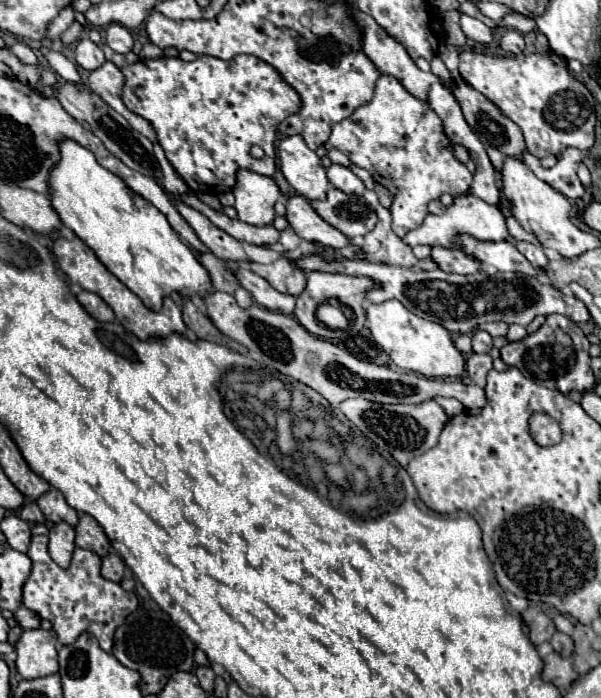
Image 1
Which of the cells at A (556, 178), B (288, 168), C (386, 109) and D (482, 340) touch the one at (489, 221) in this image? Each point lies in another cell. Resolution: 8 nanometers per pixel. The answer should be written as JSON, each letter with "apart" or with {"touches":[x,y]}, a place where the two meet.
{"A":"apart","B":"apart","C":{"touches":[417,226]},"D":"apart"}

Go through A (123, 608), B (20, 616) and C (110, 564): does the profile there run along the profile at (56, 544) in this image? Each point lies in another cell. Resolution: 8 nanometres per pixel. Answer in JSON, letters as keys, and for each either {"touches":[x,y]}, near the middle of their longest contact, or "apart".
{"A":{"touches":[52,557]},"B":"apart","C":"apart"}

